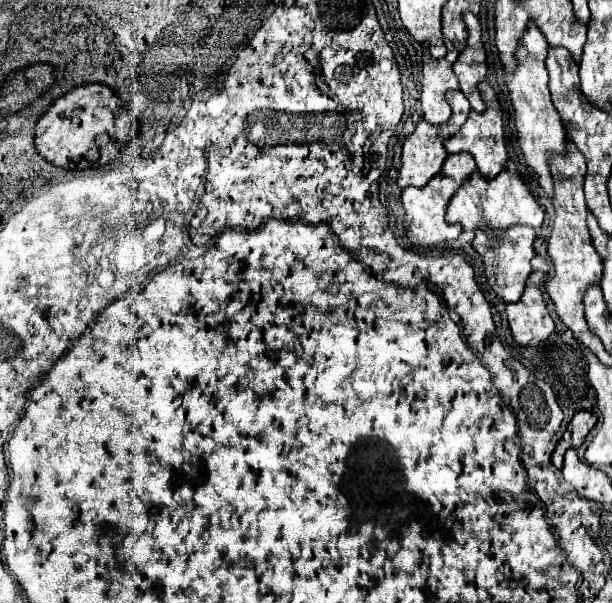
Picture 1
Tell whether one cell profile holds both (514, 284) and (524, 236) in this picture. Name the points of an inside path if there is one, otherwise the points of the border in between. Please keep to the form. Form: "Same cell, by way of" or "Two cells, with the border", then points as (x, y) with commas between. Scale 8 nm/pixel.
Same cell, by way of (517, 260)

